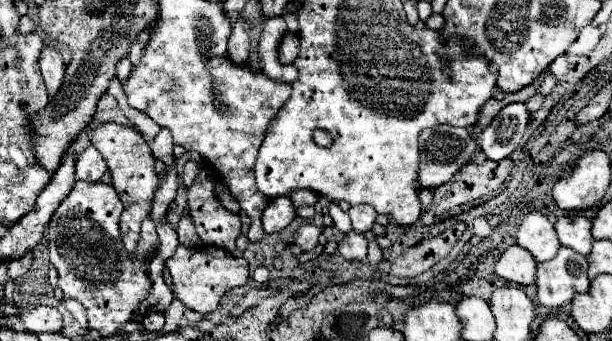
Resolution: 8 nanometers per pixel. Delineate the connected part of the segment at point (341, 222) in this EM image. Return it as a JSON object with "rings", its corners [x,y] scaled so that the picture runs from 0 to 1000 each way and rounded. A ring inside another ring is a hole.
{"rings":[[[542,598],[539,604],[539,633],[542,633],[542,645],[546,645],[546,663],[556,674],[556,680],[572,680],[575,674],[575,657],[572,657],[572,633],[569,633],[569,622],[562,622],[552,598]]]}

